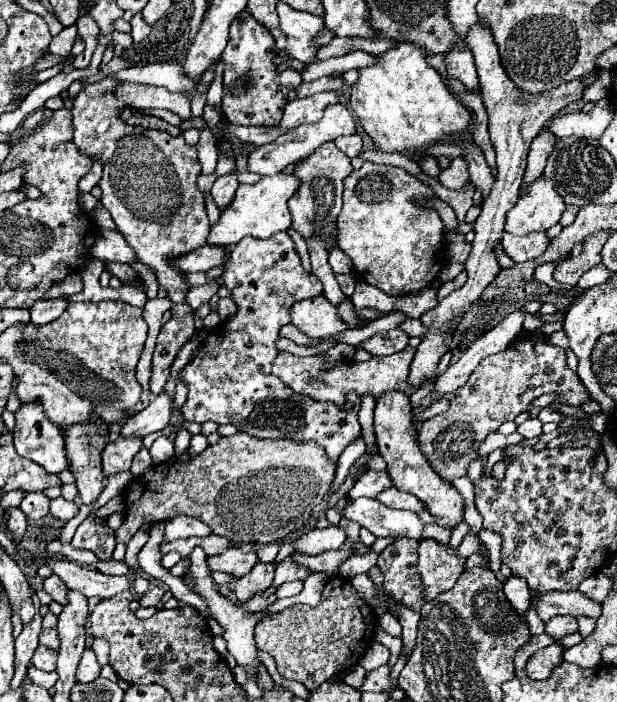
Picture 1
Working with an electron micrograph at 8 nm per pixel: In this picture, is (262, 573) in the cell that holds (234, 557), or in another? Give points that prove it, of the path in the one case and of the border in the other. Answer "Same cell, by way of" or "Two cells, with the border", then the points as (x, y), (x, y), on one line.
Two cells, with the border (212, 571), (226, 572), (231, 574), (231, 576), (242, 578), (247, 576), (260, 563)

